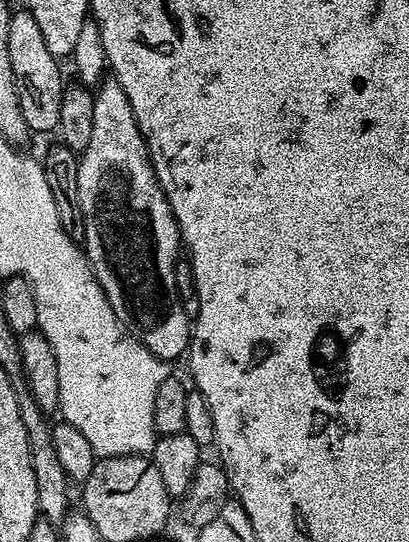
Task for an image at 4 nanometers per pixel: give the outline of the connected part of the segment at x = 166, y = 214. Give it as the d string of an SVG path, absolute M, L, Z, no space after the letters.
M115 80L101 81L98 89L95 91L94 129L90 136L90 144L86 144L83 154L79 155L79 160L78 200L82 204L82 220L84 221L82 249L84 253L88 255L88 262L92 266L92 271L96 274L98 284L102 284L102 288L106 292L106 300L114 308L118 320L126 328L127 333L131 335L131 337L137 338L146 348L150 348L150 352L154 352L154 356L159 358L161 362L171 364L175 358L183 359L190 345L190 315L185 312L184 299L176 287L176 272L178 269L176 253L181 253L182 250L180 229L176 223L176 217L172 215L170 204L166 200L164 189L160 187L160 181L152 167L152 161L148 155L148 145L144 143L142 132L134 120L134 112L130 108L130 100L126 96L126 92L122 90Z

